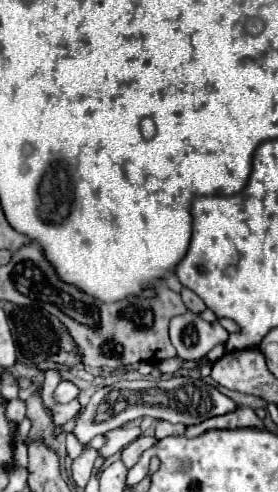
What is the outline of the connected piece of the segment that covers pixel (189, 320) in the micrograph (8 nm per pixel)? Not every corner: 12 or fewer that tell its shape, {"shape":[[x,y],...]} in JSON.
{"shape":[[187,312],[171,320],[179,358],[199,360],[229,332]]}

